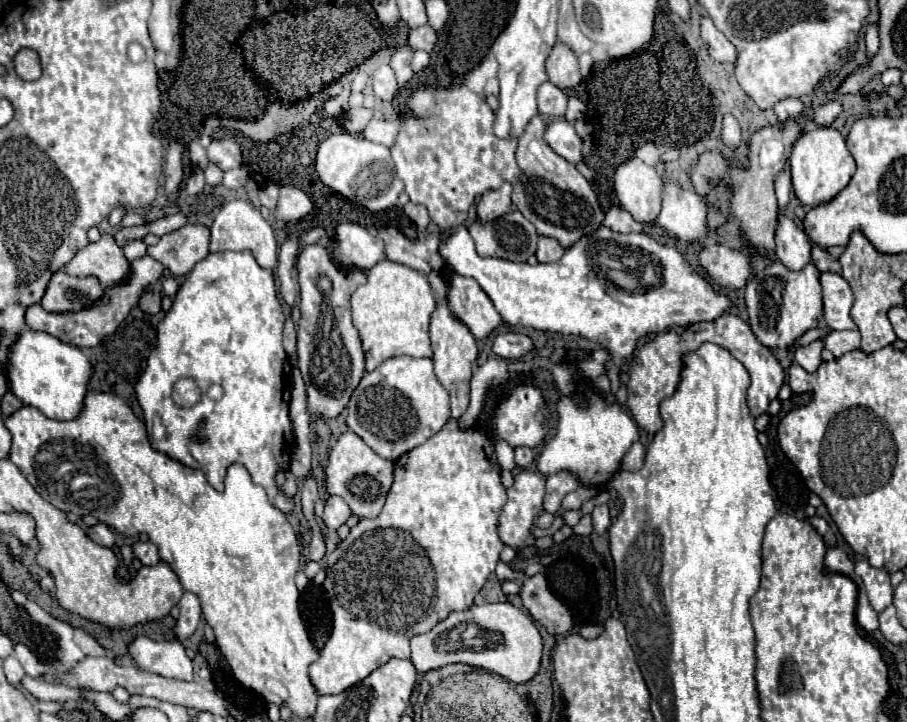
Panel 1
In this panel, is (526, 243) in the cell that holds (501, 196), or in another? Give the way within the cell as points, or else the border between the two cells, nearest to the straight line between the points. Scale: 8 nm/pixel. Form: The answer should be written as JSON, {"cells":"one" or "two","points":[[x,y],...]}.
{"cells":"two","points":[[476,219],[483,223],[492,223],[511,211]]}

